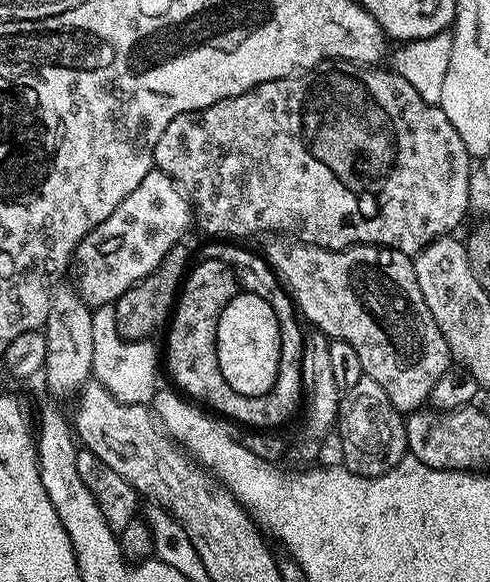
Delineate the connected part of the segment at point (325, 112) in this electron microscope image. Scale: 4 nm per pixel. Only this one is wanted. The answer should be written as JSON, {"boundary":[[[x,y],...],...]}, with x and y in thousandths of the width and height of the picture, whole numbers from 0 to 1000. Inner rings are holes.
{"boundary":[[[676,107],[665,113],[645,115],[641,120],[620,122],[616,127],[600,131],[584,131],[571,137],[551,137],[539,144],[527,144],[520,151],[500,155],[482,165],[463,165],[455,172],[435,175],[435,182],[424,186],[404,186],[398,192],[380,192],[367,199],[355,199],[345,210],[345,216],[337,216],[337,223],[329,230],[329,237],[316,253],[316,289],[335,296],[345,308],[355,309],[367,323],[373,325],[384,344],[394,352],[394,378],[400,387],[406,385],[431,405],[455,405],[447,409],[484,409],[476,405],[520,405],[527,399],[535,402],[576,402],[588,409],[600,409],[612,419],[643,419],[649,426],[714,426],[727,419],[763,419],[784,426],[806,426],[812,433],[845,436],[867,424],[871,418],[886,412],[892,405],[910,405],[927,400],[929,390],[951,375],[953,364],[961,357],[961,297],[965,294],[965,270],[953,263],[949,244],[941,244],[941,230],[933,230],[933,223],[924,223],[924,210],[916,210],[916,203],[908,203],[908,196],[896,187],[896,180],[867,175],[867,168],[859,168],[859,162],[851,162],[851,155],[843,155],[843,148],[835,148],[835,141],[827,141],[827,134],[818,134],[802,120],[780,124],[773,113],[727,113],[706,107]]]}

